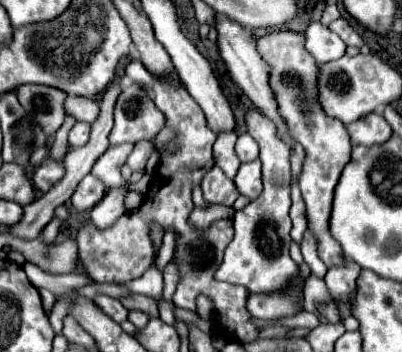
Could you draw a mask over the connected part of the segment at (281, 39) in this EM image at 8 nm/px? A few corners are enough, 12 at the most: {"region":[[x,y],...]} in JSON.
{"region":[[302,32],[256,40],[278,112],[306,150],[298,186],[326,266],[346,256],[330,204],[354,148],[318,106]]}

